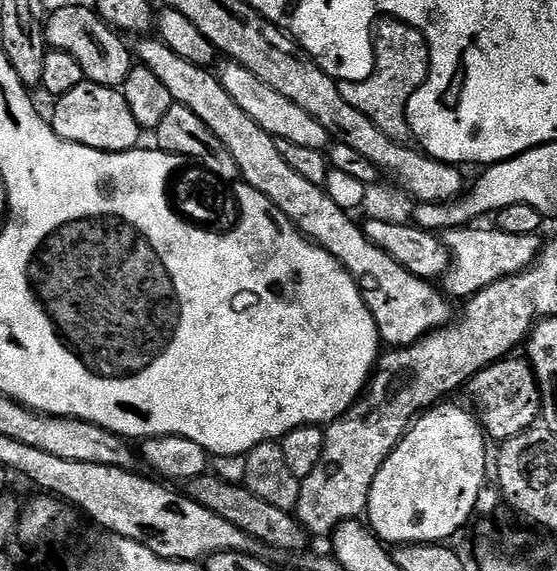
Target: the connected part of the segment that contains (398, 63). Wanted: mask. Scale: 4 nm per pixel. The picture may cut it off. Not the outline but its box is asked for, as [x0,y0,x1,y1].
[337,17,429,143]

